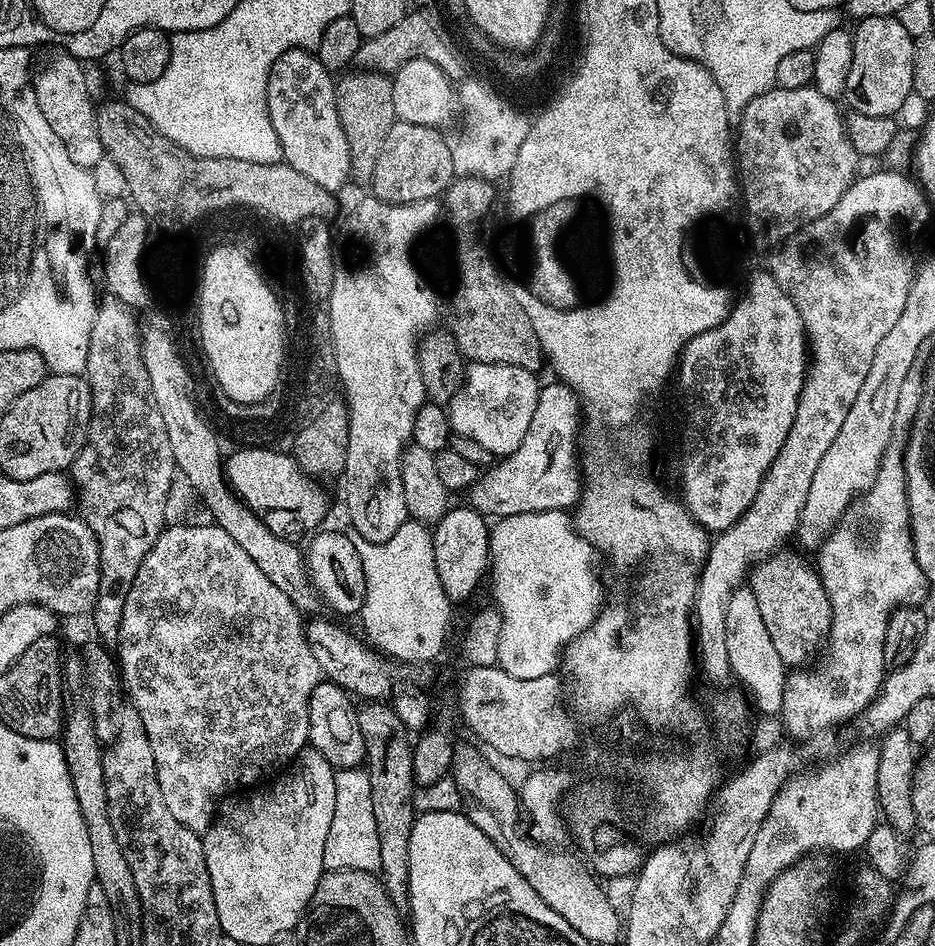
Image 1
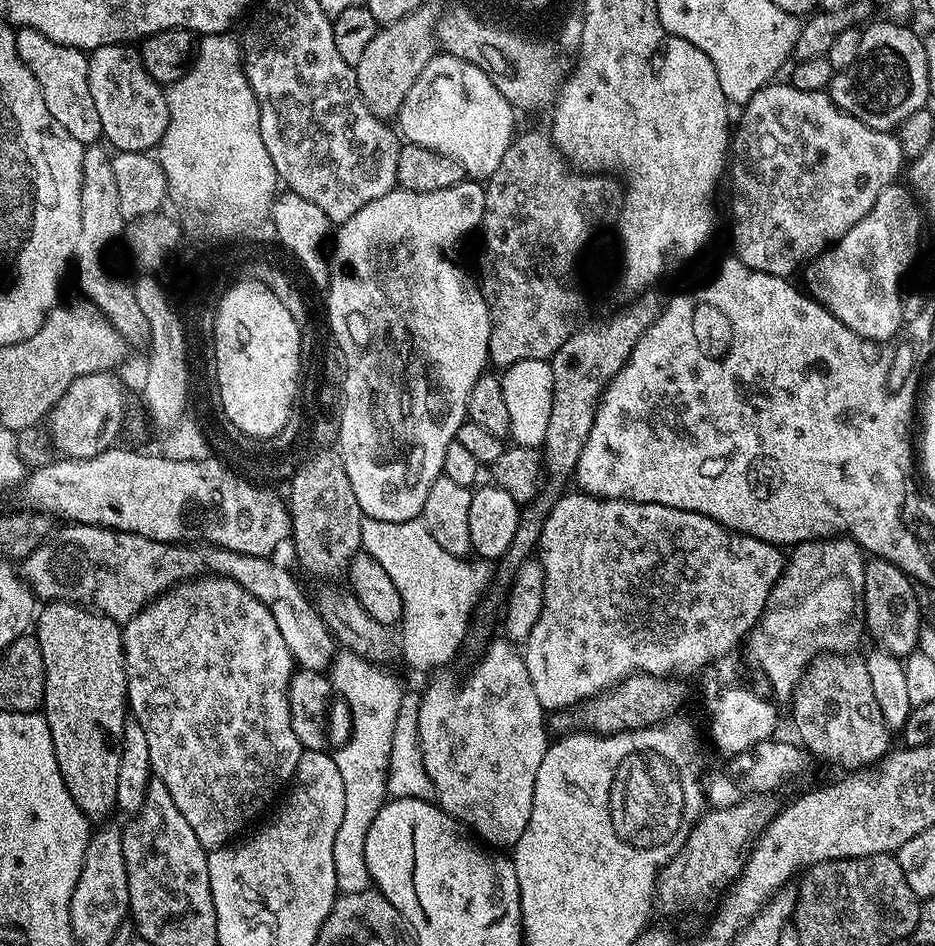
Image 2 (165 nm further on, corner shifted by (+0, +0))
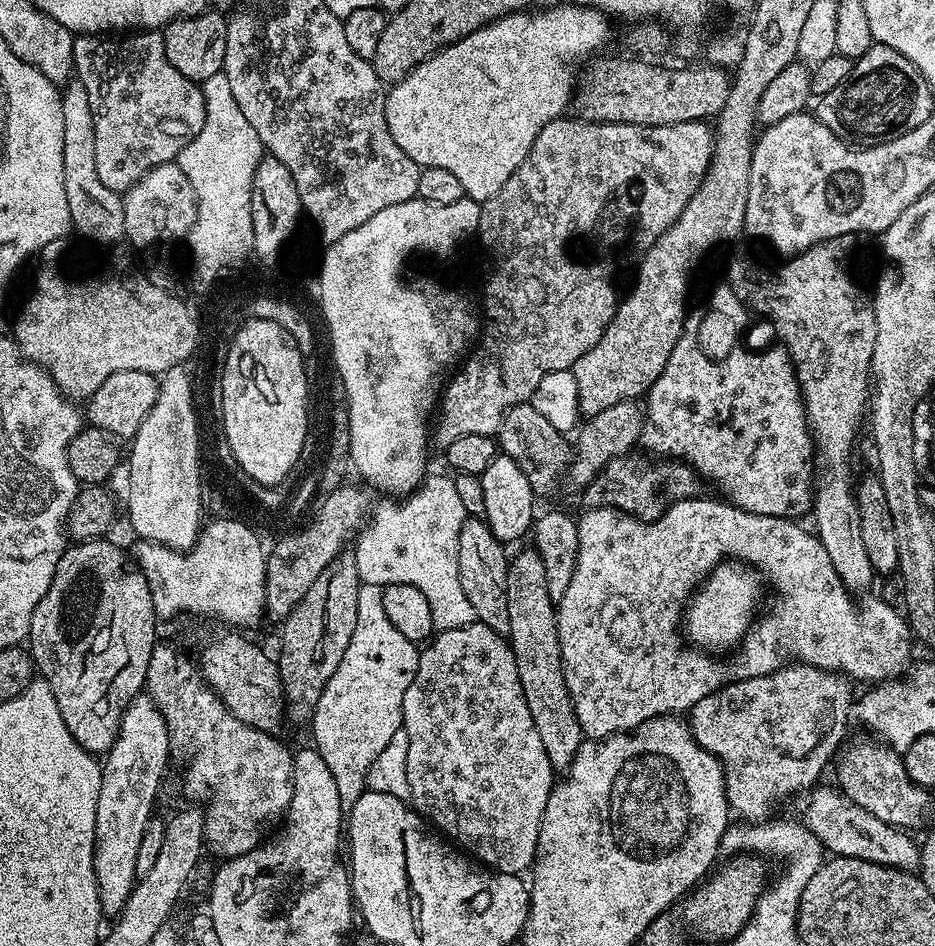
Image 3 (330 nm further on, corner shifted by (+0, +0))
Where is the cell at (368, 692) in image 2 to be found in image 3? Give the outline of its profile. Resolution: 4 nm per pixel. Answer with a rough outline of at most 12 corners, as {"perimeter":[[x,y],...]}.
{"perimeter":[[381,585],[310,721],[345,814],[402,728],[421,649]]}

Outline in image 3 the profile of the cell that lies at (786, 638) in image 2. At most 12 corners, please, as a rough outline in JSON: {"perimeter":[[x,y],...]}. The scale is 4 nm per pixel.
{"perimeter":[[788,662],[686,723],[748,822],[845,743],[853,681]]}

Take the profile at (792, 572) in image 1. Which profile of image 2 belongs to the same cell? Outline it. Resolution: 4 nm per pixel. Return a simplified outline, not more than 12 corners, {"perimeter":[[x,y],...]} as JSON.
{"perimeter":[[816,657],[790,701],[813,757],[859,770],[893,736],[867,659]]}

